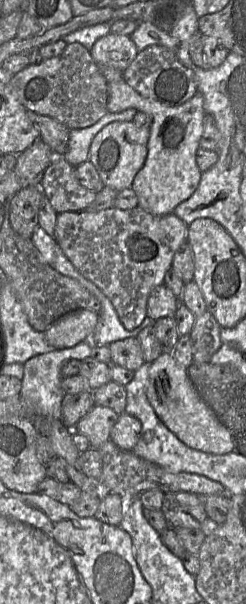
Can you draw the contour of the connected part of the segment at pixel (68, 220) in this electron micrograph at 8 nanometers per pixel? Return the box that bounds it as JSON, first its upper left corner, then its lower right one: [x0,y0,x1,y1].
[54,206,188,330]

